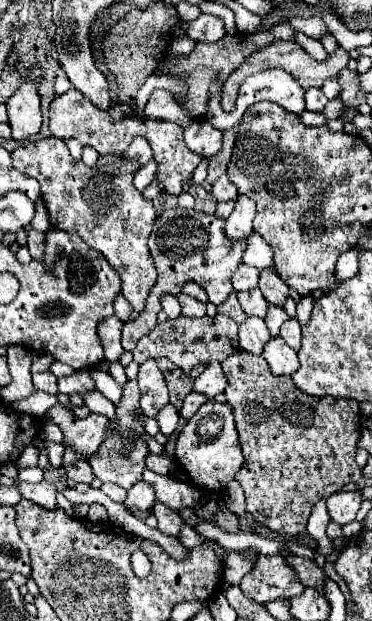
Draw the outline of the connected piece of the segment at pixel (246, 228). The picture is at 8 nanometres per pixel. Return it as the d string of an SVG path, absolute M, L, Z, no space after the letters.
M238 196L236 208L224 226L224 232L232 242L244 240L246 236L252 234L254 212L256 212L256 204L252 204L252 200L248 200L246 196Z

